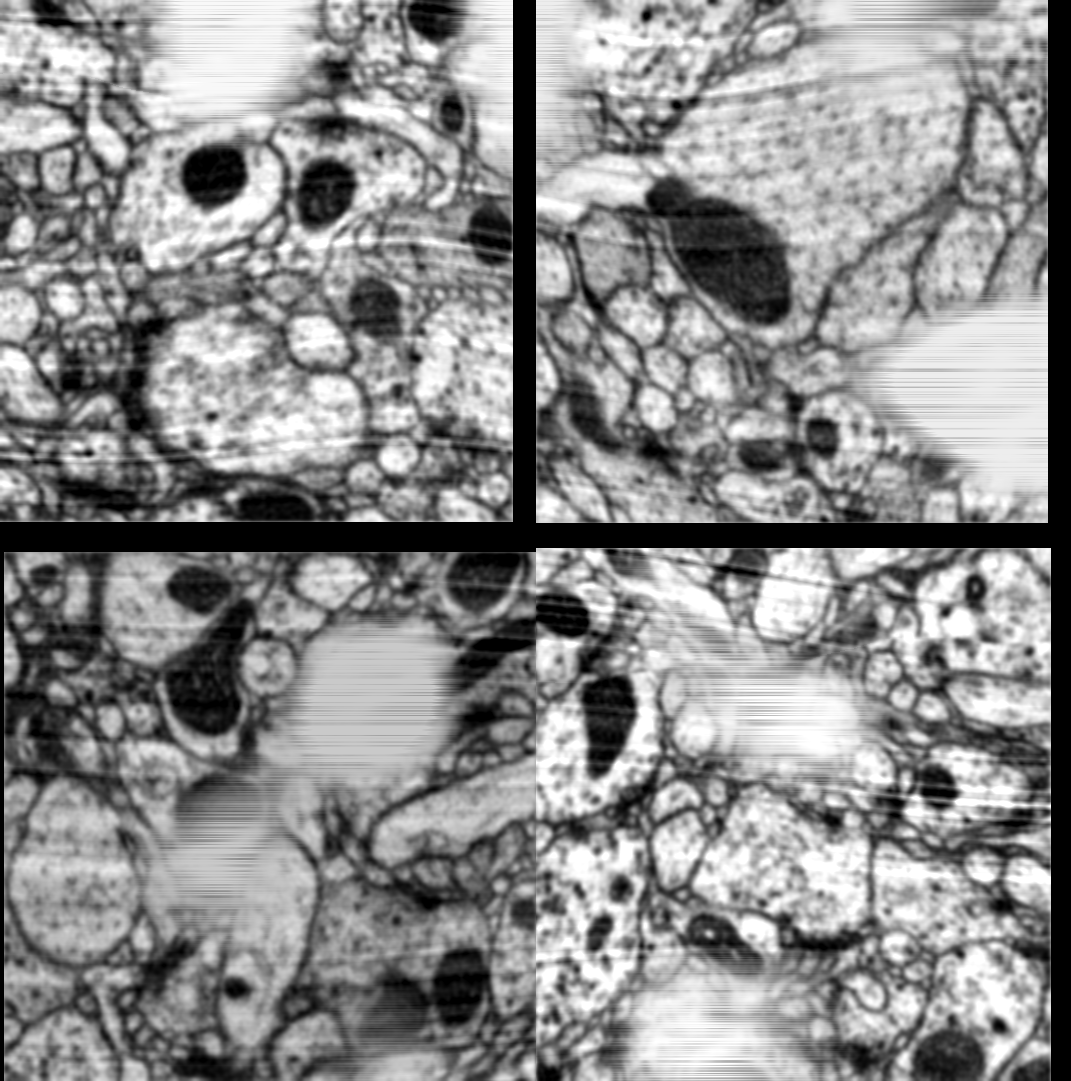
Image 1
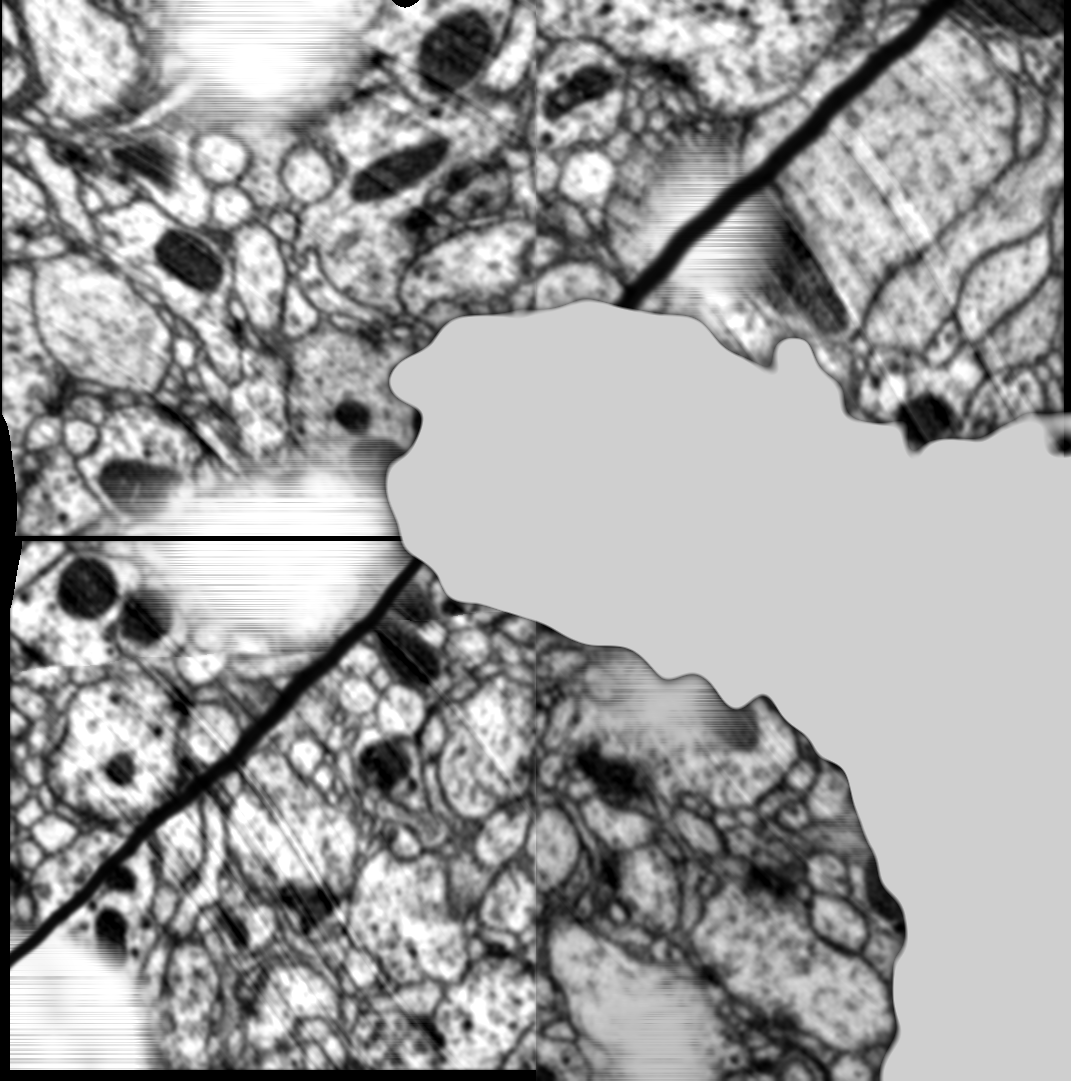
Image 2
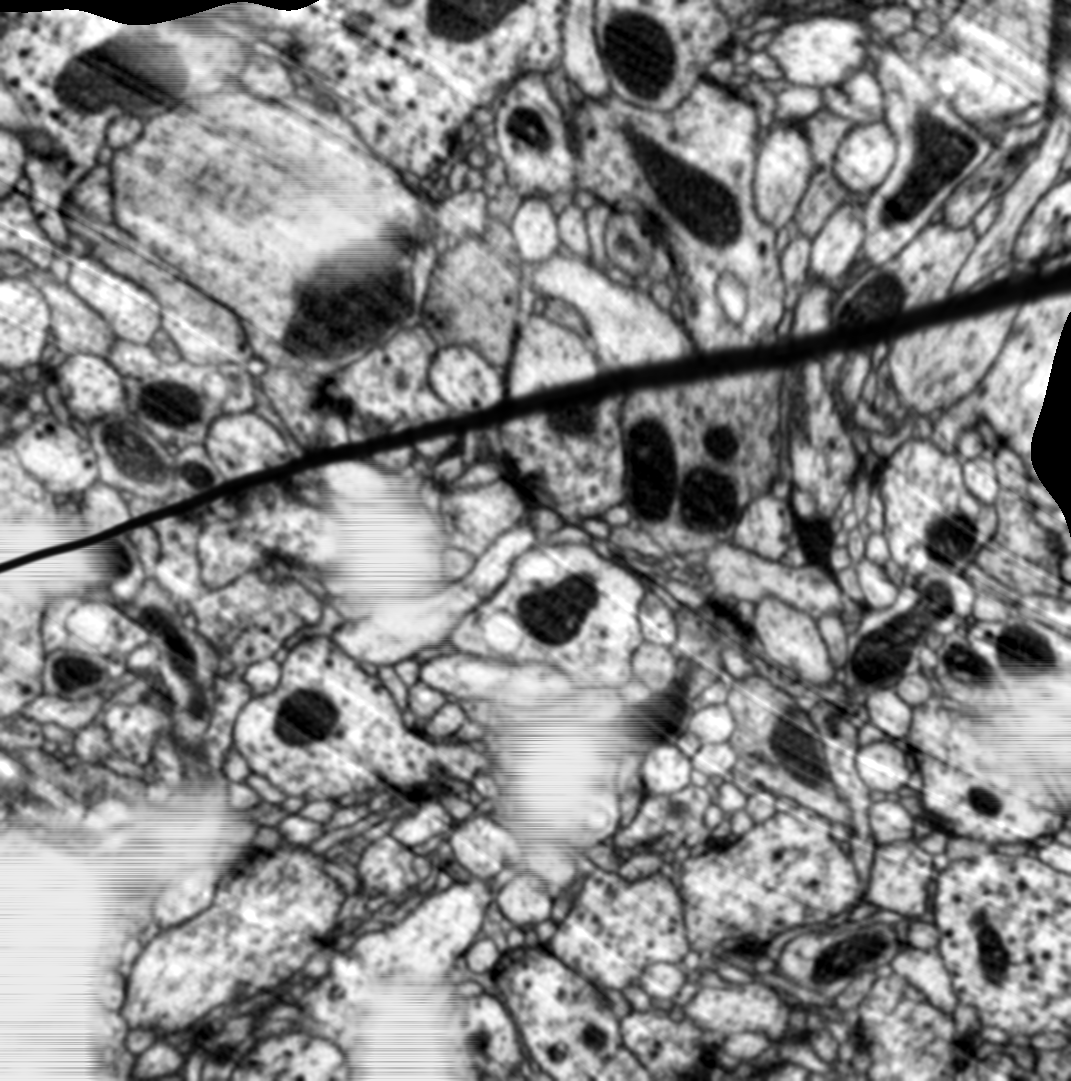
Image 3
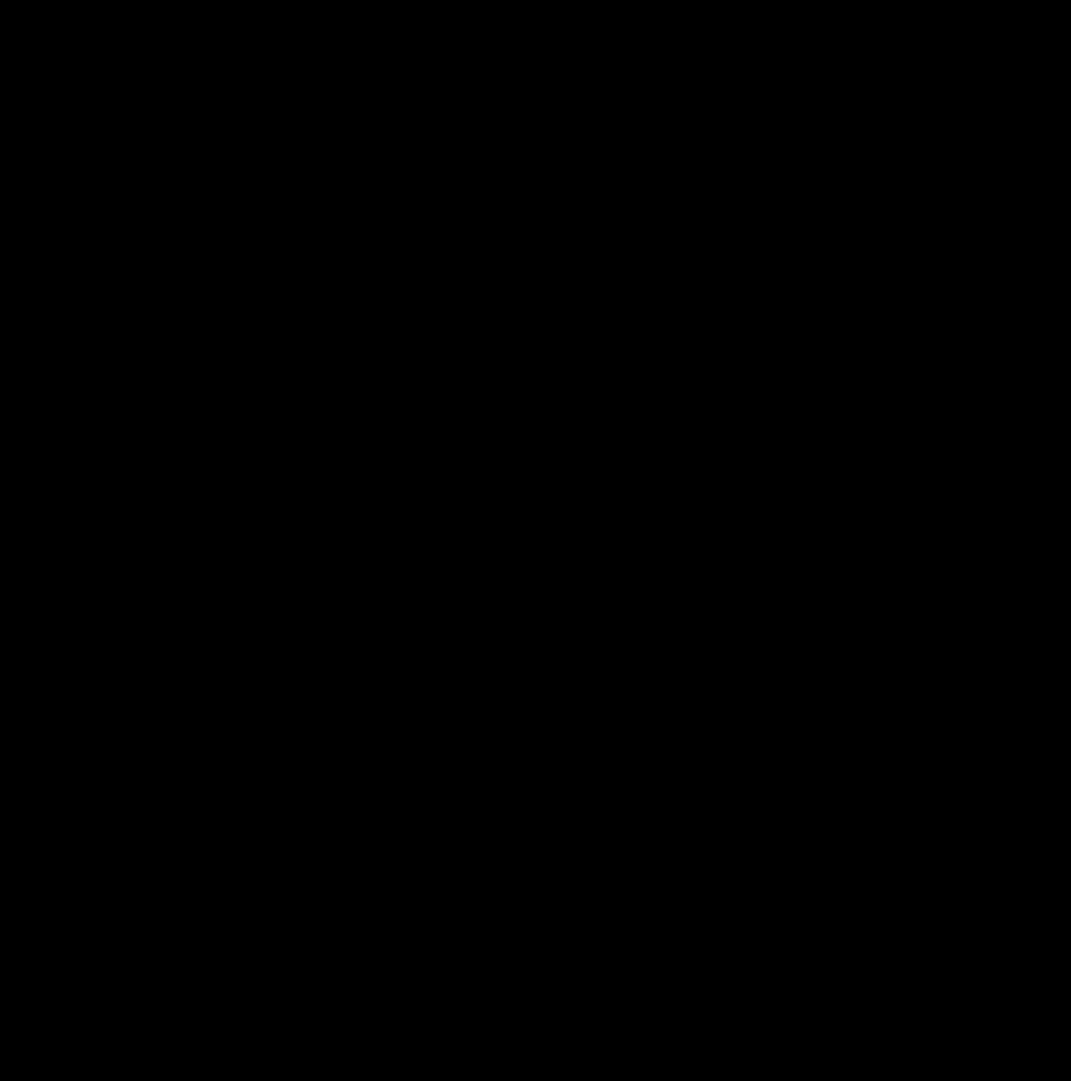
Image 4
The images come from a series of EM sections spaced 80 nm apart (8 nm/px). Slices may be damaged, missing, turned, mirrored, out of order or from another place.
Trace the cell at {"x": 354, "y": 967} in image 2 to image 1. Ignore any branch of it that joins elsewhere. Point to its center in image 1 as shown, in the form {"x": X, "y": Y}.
{"x": 899, "y": 947}

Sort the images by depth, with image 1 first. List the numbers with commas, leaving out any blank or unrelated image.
1, 3, 2

